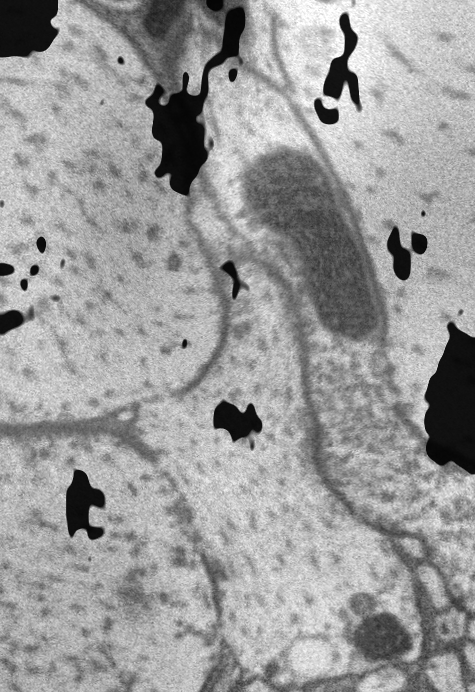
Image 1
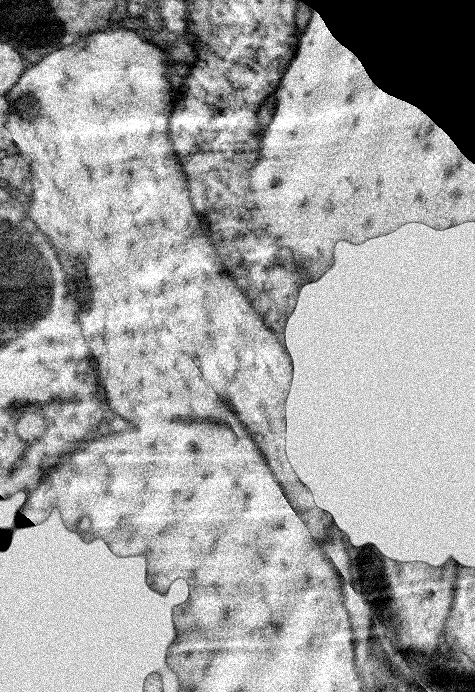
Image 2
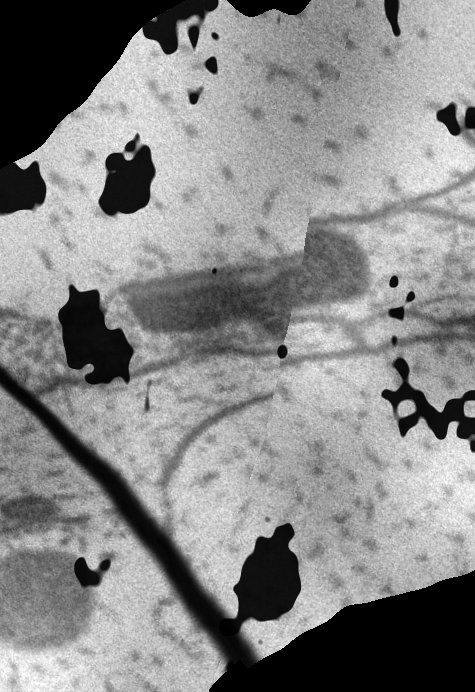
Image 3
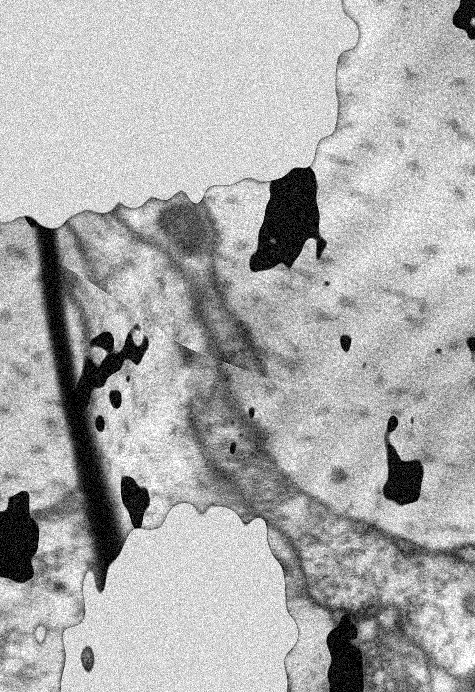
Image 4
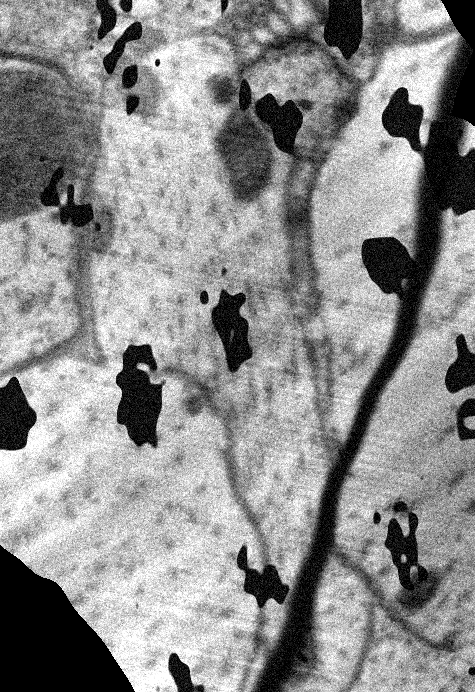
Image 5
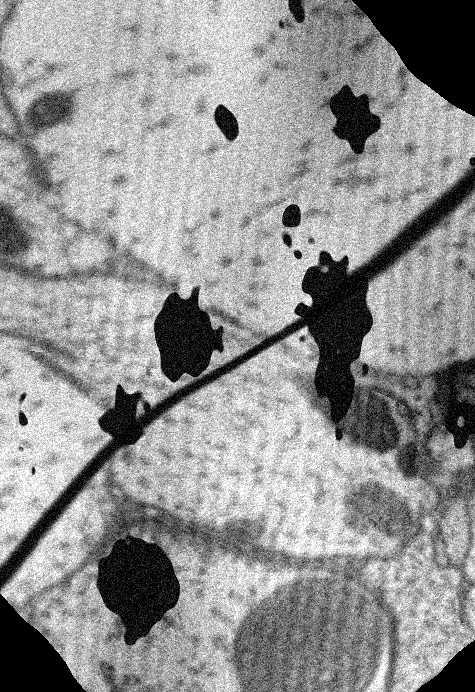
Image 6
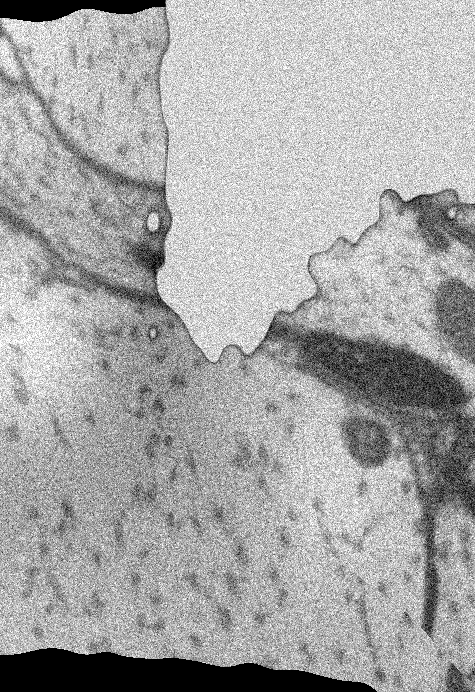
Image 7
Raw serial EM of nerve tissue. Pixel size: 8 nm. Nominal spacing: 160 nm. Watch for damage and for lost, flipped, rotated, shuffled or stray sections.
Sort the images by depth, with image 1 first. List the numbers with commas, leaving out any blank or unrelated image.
1, 3, 2, 4, 5, 6, 7

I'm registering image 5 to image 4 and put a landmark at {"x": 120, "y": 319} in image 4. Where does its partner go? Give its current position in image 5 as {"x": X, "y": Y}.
{"x": 281, "y": 423}

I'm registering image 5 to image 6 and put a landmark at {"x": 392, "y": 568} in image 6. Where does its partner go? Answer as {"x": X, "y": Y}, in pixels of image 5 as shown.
{"x": 100, "y": 86}

